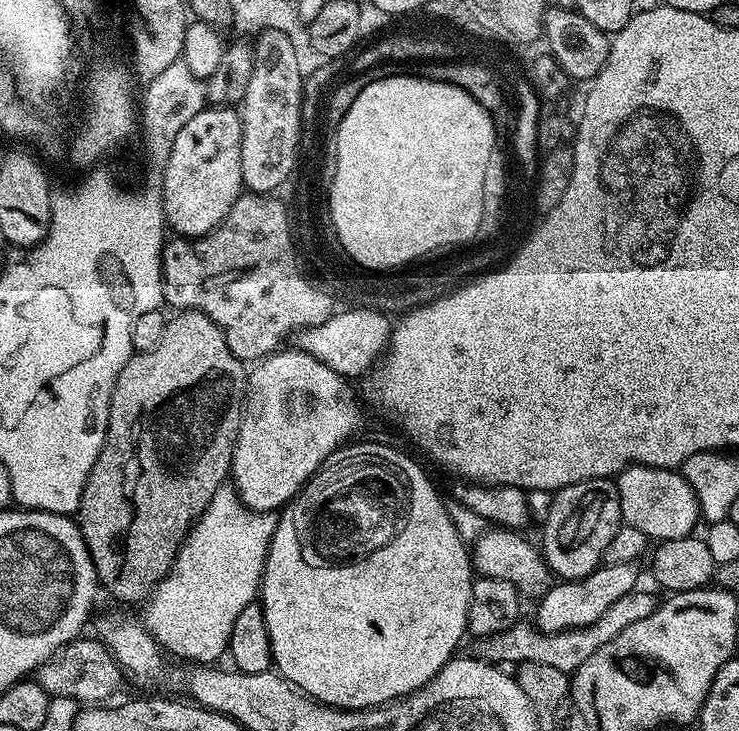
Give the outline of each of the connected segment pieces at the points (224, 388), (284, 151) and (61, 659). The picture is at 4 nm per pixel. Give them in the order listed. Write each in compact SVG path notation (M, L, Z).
M180 310L176 317L168 320L166 330L162 330L162 338L154 350L146 350L132 355L122 366L122 370L116 375L114 390L110 398L110 410L108 411L108 429L104 435L104 445L86 478L86 486L82 490L82 498L78 509L78 523L80 533L90 550L90 558L94 562L96 579L99 587L104 588L116 600L125 600L132 604L135 600L144 602L151 597L152 589L156 587L165 574L176 563L176 555L180 553L180 547L188 536L189 530L195 524L196 519L210 506L214 494L229 479L232 471L232 455L240 429L240 413L244 407L244 390L246 387L246 368L238 357L226 346L226 338L222 330L206 314Z
M265 28L255 37L250 86L239 105L242 126L242 178L252 194L272 194L297 170L296 151L300 148L300 99L305 77L300 76L290 38L277 28Z
M77 638L70 641L67 646L54 653L38 670L38 682L48 695L68 696L73 702L84 706L96 706L101 702L108 702L120 684L122 669L116 659L108 652L106 645L95 638Z

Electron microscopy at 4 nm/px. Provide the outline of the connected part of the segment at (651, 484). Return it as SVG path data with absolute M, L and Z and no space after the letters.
M634 464L623 468L615 477L620 503L621 521L634 530L642 530L649 541L686 538L697 531L696 523L701 523L700 505L692 495L692 488L679 471L670 468L648 468L645 464Z

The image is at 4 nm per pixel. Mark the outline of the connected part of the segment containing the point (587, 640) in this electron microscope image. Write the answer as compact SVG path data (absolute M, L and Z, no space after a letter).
M633 590L627 592L622 598L618 598L618 602L614 602L614 606L610 606L610 610L606 610L606 614L602 614L602 618L598 618L596 622L585 628L571 628L565 632L542 632L532 622L528 622L528 624L514 623L508 629L489 636L483 641L483 659L489 662L499 662L504 666L509 666L508 664L516 666L521 661L528 661L554 666L555 669L567 674L576 672L578 666L582 666L582 662L586 662L586 658L590 658L590 654L594 654L594 650L602 650L602 646L606 646L606 642L610 642L610 638L622 634L622 630L626 630L626 626L630 626L630 622L650 618L650 614L656 611L657 597L654 598L650 593L640 591Z

